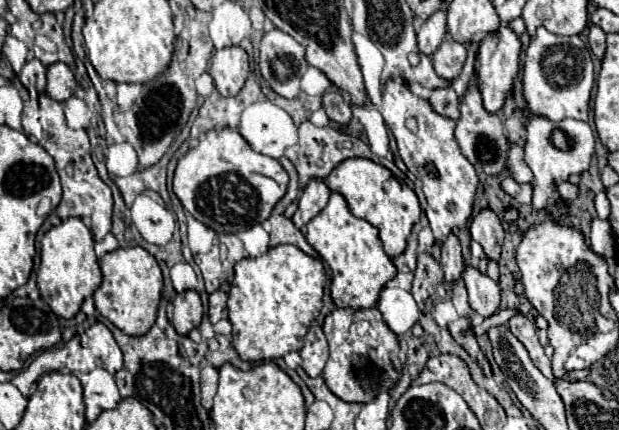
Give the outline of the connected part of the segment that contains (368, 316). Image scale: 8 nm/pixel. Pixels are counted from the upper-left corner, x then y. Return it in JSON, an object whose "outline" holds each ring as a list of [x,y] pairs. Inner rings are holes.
{"outline":[[[335,309],[325,317],[323,323],[323,333],[329,341],[329,361],[323,369],[323,379],[327,383],[327,387],[331,389],[333,395],[337,395],[339,399],[347,401],[347,403],[369,403],[373,401],[379,393],[387,393],[391,391],[399,379],[401,379],[401,347],[399,347],[399,339],[397,335],[393,335],[393,331],[387,327],[387,323],[383,321],[383,315],[379,309],[361,309],[361,311],[353,311],[353,309]],[[359,321],[367,321],[371,325],[369,335],[377,341],[375,347],[369,347],[363,341],[349,341],[349,327],[351,323],[359,323]]]}

